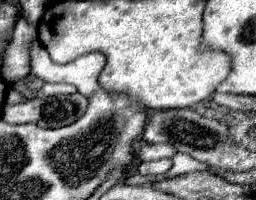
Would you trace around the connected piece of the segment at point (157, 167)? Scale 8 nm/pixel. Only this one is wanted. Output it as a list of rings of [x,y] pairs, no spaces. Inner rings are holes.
[[[161,158],[155,162],[141,162],[137,172],[141,176],[159,176],[159,174],[169,172],[169,168],[171,168],[171,158]]]

